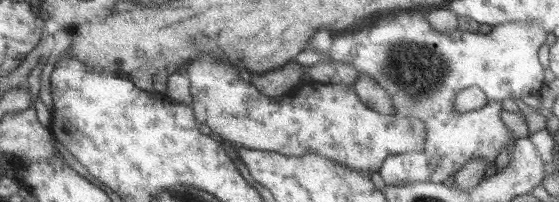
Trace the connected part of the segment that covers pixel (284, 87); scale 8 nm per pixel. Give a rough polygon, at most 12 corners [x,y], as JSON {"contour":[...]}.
{"contour":[[295,60],[248,79],[266,95],[281,99],[304,83]]}

